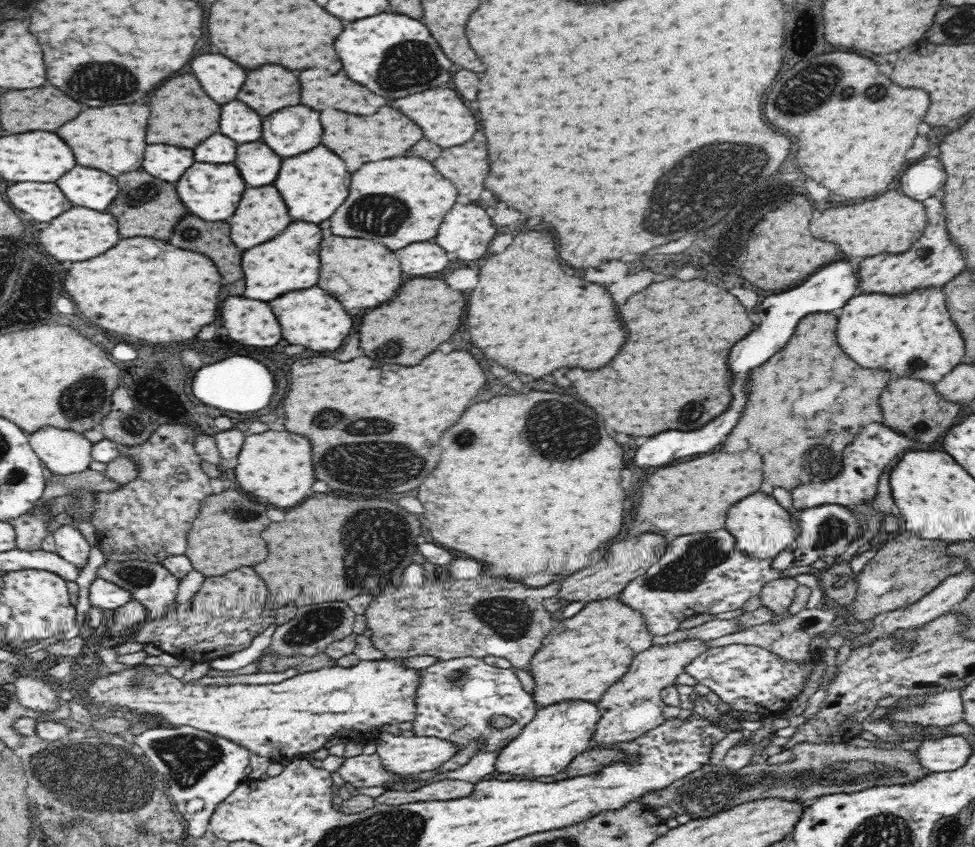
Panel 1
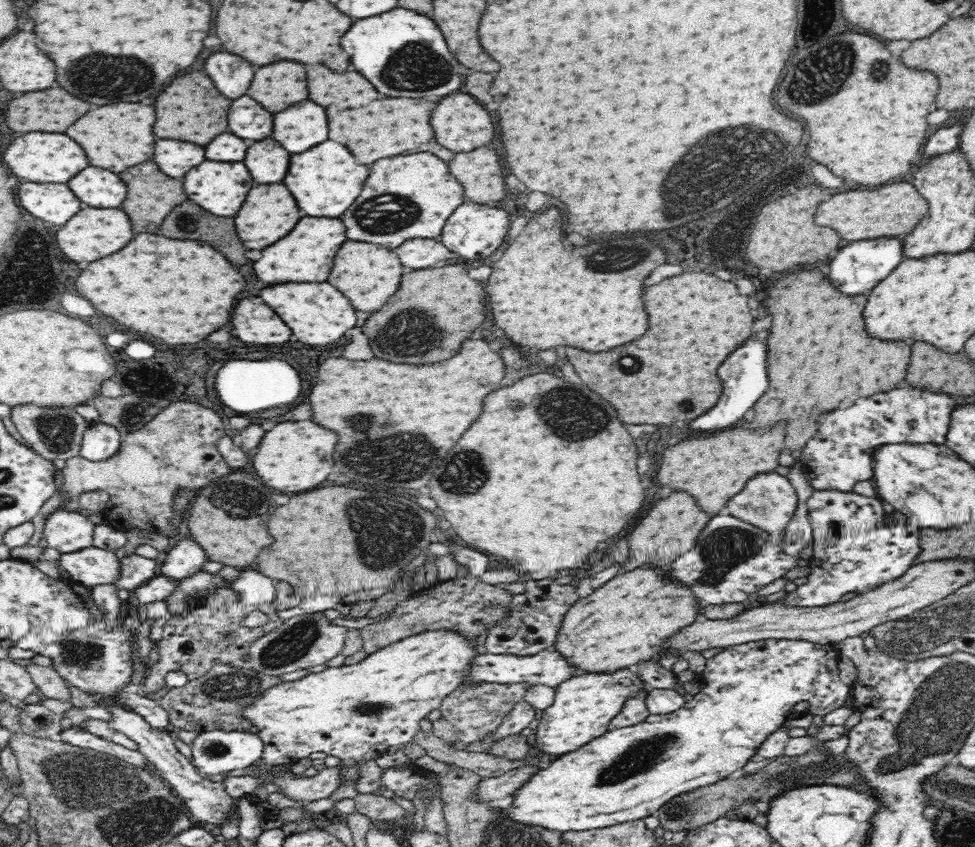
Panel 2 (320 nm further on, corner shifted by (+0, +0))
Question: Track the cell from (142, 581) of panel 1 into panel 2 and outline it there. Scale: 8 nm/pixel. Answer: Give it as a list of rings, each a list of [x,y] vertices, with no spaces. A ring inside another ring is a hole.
[[[194,538],[176,540],[165,552],[159,574],[182,580],[202,571],[206,561],[204,549]]]

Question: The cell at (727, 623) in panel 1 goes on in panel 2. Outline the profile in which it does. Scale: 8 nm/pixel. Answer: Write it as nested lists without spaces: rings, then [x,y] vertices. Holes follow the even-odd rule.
[[[893,510],[884,512],[882,526],[876,526],[874,530],[813,540],[813,555],[807,560],[810,568],[807,582],[789,592],[781,602],[786,606],[826,606],[838,602],[844,594],[862,594],[899,579],[920,554],[920,531],[904,514]]]

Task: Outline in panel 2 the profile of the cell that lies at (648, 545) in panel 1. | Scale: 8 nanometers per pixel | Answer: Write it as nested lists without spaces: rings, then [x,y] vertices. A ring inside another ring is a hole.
[[[672,492],[668,498],[656,502],[646,518],[632,530],[630,534],[629,554],[624,572],[630,572],[642,564],[652,564],[656,568],[664,568],[672,564],[678,556],[682,556],[696,544],[698,534],[708,524],[710,516],[700,510],[700,506],[686,492]]]

